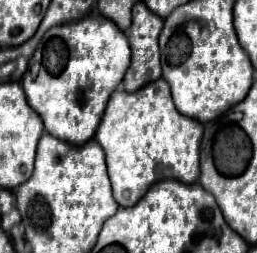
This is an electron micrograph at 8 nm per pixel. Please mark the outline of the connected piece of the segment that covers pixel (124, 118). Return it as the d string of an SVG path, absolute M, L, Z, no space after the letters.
M164 77L132 93L118 87L110 95L94 139L106 153L114 199L120 203L120 207L130 207L136 203L148 191L148 187L160 179L194 183L200 173L198 161L202 131L204 127L200 121L192 121L174 107L170 87Z

